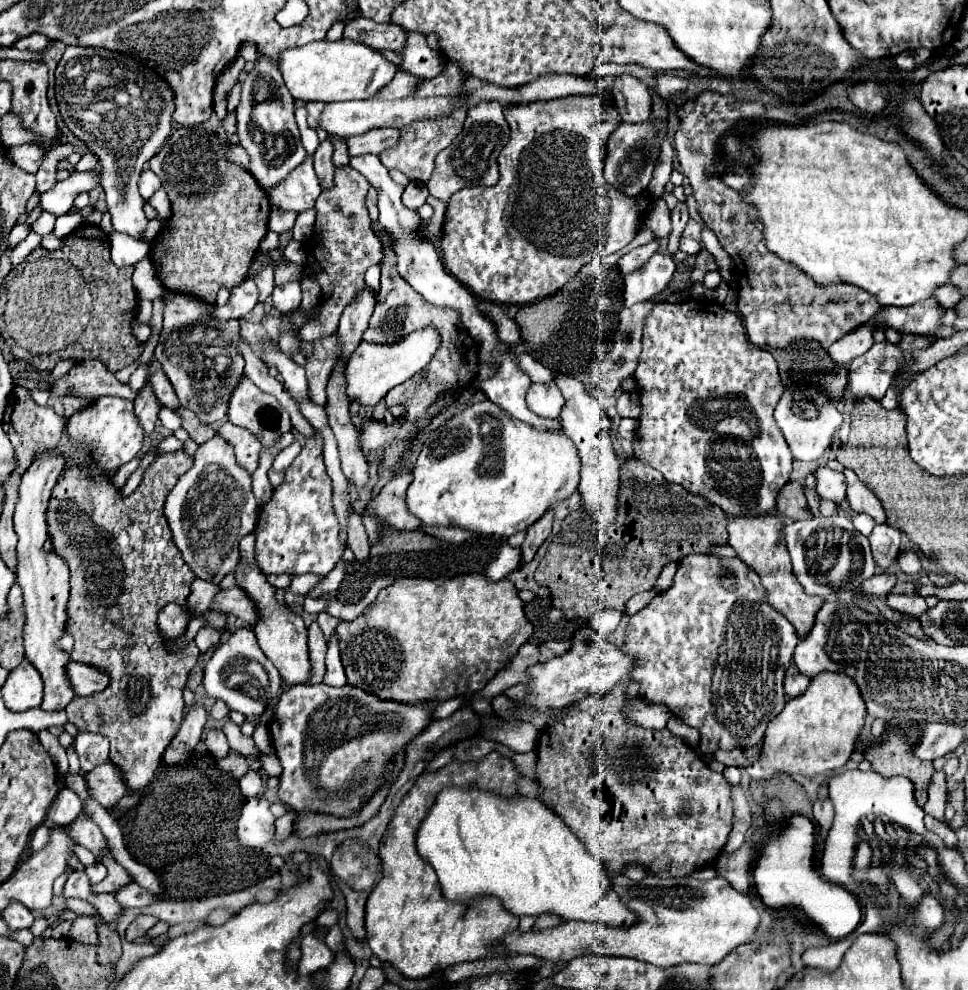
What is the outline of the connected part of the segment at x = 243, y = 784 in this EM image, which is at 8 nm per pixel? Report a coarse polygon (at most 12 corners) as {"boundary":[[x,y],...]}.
{"boundary":[[248,770],[240,778],[240,790],[246,798],[258,796],[262,776]]}

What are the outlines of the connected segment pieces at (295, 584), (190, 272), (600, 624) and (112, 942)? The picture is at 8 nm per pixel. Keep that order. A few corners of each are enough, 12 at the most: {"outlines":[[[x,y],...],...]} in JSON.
{"outlines":[[[314,574],[294,576],[290,590],[308,594],[322,576]],[[174,130],[148,164],[172,204],[150,260],[214,304],[268,232],[266,192],[216,134]],[[600,610],[592,626],[600,636],[608,636],[622,620],[618,610]],[[96,922],[98,960],[114,964],[122,956],[116,930]]]}

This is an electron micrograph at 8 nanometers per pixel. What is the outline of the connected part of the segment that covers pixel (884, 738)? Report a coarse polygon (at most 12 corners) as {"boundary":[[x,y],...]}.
{"boundary":[[888,722],[864,748],[874,772],[914,784],[920,806],[934,774],[912,748],[924,722]]}

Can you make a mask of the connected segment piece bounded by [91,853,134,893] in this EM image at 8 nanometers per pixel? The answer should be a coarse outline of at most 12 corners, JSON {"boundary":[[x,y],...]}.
{"boundary":[[106,853],[103,881],[92,884],[92,893],[110,893],[134,882],[133,877]]}

